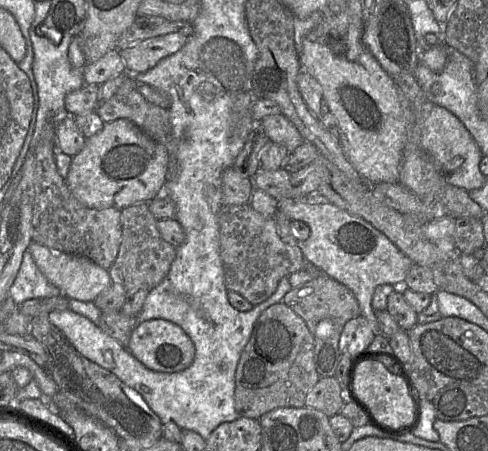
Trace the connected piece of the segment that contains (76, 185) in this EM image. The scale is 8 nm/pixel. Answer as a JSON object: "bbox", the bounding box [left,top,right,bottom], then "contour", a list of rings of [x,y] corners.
{"bbox":[65,119,169,210],"contour":[[[126,119],[105,123],[103,129],[86,139],[83,149],[72,157],[65,179],[73,196],[93,209],[122,210],[158,198],[166,181],[169,155],[164,145],[154,141]]]}

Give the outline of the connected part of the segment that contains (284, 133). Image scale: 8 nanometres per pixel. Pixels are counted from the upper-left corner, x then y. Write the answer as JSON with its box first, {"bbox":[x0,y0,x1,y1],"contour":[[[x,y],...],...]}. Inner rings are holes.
{"bbox":[257,114,303,153],"contour":[[[282,114],[269,115],[257,123],[270,141],[281,144],[289,153],[293,152],[303,142],[303,138],[296,127]]]}

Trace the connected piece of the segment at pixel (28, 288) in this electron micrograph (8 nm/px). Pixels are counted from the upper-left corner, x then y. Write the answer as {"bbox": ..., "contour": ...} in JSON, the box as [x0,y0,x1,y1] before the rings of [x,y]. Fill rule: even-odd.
{"bbox":[9,250,62,305],"contour":[[[29,250],[23,254],[17,276],[10,287],[9,296],[16,305],[27,300],[62,295],[39,270]]]}

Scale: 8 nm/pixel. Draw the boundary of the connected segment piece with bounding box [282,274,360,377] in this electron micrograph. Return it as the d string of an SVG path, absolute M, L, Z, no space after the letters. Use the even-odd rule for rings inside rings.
M325 274L292 288L282 301L306 323L314 339L314 363L320 377L334 376L342 356L339 339L344 325L360 315L359 304L353 293L343 284Z

